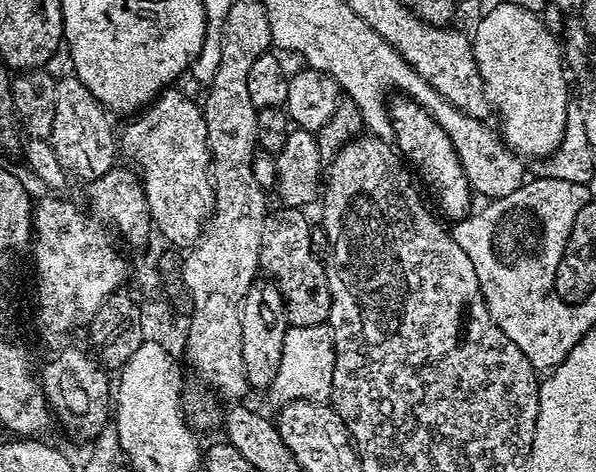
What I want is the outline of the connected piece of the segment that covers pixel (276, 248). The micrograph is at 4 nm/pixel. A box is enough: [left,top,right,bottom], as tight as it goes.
[259,206,331,326]

